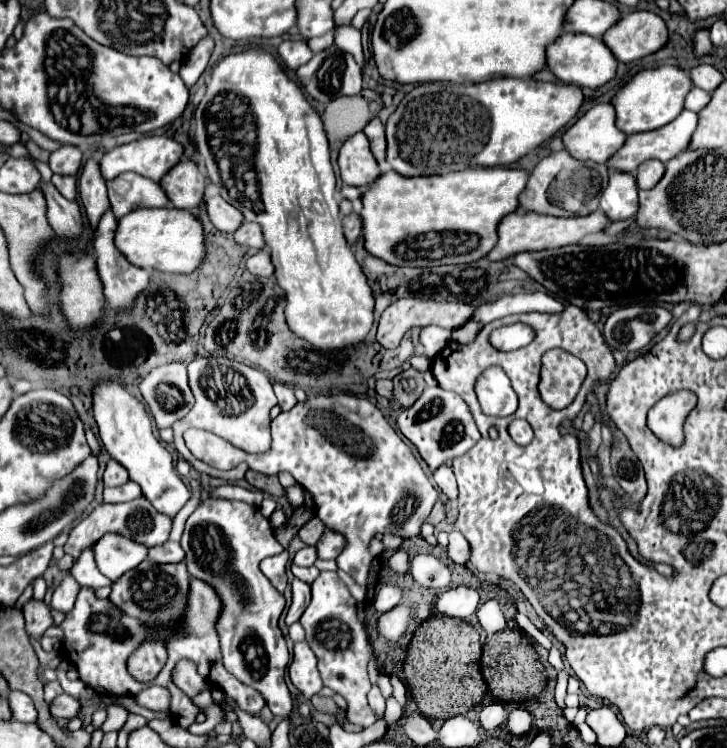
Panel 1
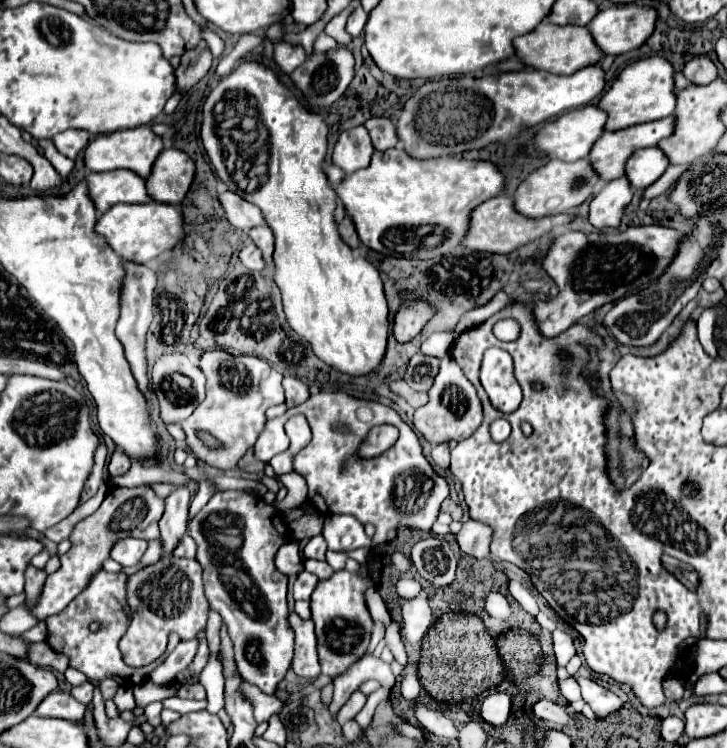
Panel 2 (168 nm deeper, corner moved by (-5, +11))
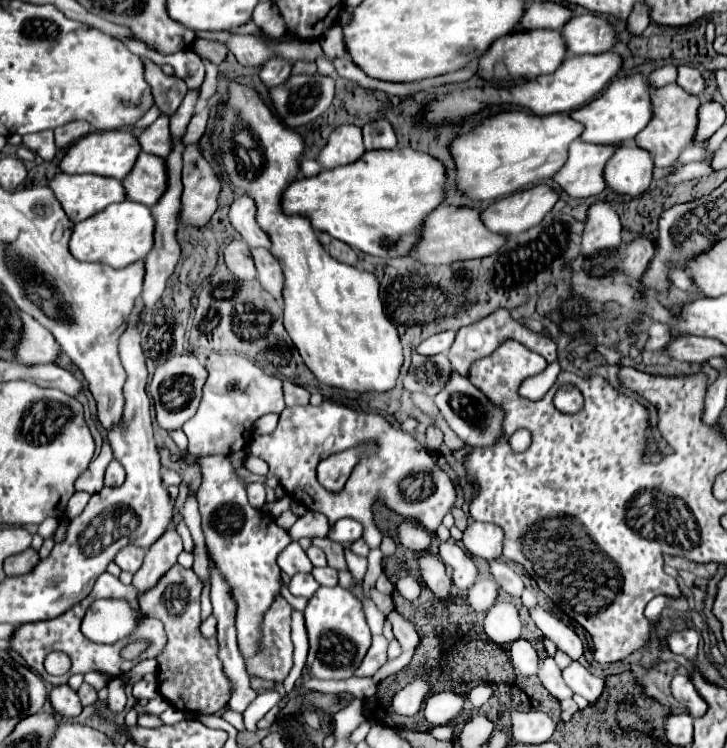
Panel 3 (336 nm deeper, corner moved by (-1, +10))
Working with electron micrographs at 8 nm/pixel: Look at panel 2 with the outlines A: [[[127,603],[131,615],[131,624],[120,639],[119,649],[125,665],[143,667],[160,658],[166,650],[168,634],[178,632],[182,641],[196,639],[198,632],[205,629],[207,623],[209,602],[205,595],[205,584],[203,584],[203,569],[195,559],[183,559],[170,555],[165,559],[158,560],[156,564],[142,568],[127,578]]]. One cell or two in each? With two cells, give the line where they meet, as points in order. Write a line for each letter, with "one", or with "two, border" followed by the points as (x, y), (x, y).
A: one

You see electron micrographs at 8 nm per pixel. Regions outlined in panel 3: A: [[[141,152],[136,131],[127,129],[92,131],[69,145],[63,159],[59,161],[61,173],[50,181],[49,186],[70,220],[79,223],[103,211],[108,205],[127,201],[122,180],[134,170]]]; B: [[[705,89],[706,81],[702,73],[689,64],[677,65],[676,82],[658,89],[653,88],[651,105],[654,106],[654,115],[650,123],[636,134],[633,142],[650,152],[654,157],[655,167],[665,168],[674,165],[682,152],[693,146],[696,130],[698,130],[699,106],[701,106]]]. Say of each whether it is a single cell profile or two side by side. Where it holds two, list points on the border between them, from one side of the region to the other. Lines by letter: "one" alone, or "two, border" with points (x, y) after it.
A: two, border (61, 172), (87, 172), (113, 176), (121, 180)
B: two, border (675, 82), (686, 91), (701, 96)

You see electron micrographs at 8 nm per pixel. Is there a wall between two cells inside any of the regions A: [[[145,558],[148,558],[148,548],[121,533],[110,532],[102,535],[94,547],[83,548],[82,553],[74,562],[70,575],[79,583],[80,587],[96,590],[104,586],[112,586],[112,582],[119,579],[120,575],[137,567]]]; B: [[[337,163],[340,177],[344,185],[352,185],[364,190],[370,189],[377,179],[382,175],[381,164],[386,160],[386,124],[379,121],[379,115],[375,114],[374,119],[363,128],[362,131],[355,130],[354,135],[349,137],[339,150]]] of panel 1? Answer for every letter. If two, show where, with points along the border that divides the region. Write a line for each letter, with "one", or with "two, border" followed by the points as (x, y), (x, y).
A: two, border (92, 548), (91, 551), (96, 566), (111, 582)
B: two, border (362, 131), (368, 139), (370, 151), (381, 163)

